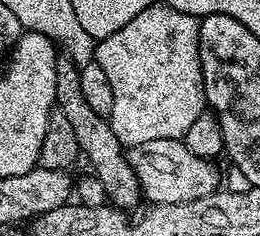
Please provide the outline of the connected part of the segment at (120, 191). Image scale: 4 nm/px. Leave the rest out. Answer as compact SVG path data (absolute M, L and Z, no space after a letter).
M69 59L59 60L56 67L56 109L67 117L72 132L76 134L81 156L90 160L90 165L106 192L105 200L123 211L137 210L143 204L144 198L136 179L136 171L130 165L127 150L112 131L109 120L92 111L91 105L84 99L79 66Z

